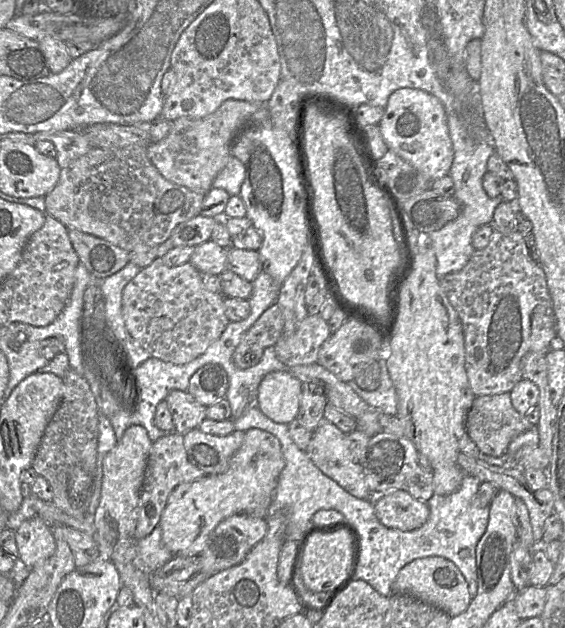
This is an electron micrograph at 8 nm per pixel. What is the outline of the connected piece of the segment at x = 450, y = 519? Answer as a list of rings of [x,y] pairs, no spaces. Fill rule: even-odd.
[[[257,406],[249,407],[241,417],[233,419],[233,424],[235,430],[244,432],[251,428],[258,428],[267,431],[274,435],[280,442],[282,454],[285,459],[285,466],[279,475],[274,496],[268,508],[267,515],[274,515],[278,511],[285,515],[287,523],[284,530],[284,540],[296,541],[301,533],[310,524],[312,524],[311,518],[318,510],[336,510],[344,516],[344,519],[342,520],[352,528],[356,537],[357,553],[353,577],[367,582],[380,595],[389,596],[392,594],[391,585],[393,581],[400,569],[409,562],[429,556],[442,556],[453,562],[460,570],[468,584],[471,598],[476,596],[476,546],[488,525],[490,509],[490,505],[480,505],[478,499],[478,487],[482,481],[479,478],[469,474],[464,474],[461,484],[456,491],[449,495],[434,494],[426,502],[430,512],[427,521],[418,529],[412,531],[400,531],[397,529],[387,528],[378,521],[375,516],[373,501],[362,500],[352,496],[335,481],[325,476],[311,461],[307,453],[304,450],[300,450],[292,441],[288,431],[288,424],[280,424],[272,421],[265,416]],[[463,549],[467,549],[469,551],[469,556],[467,558],[462,558],[460,556],[460,552]]]

